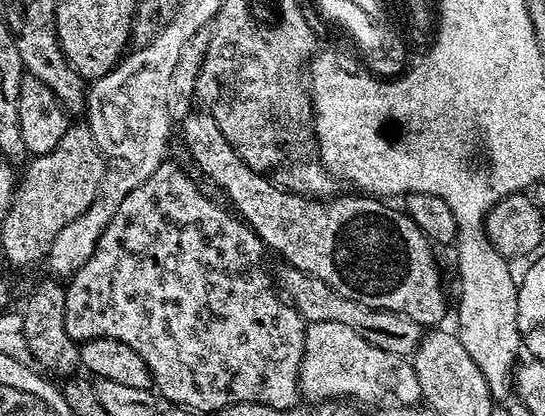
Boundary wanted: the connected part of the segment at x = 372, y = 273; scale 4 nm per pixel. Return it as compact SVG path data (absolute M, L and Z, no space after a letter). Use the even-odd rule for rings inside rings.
M192 111L192 112L188 113L186 117L182 118L181 125L183 125L183 141L185 144L187 144L187 149L189 152L191 152L191 157L193 160L195 160L195 163L199 167L200 171L203 172L204 175L207 176L208 179L211 180L212 183L215 184L216 187L219 188L221 192L227 193L228 199L231 200L233 204L235 204L235 206L233 206L234 212L236 214L238 214L238 216L240 218L242 218L242 220L244 222L246 222L246 224L251 226L251 230L254 231L256 233L256 235L258 235L259 238L262 239L264 246L268 250L273 249L273 250L277 251L285 259L283 261L288 266L295 267L295 268L315 277L315 278L321 279L322 281L324 281L324 283L329 284L335 292L337 292L343 296L347 296L349 299L359 300L361 303L367 304L371 308L384 309L385 311L391 311L391 312L399 312L401 315L407 316L409 319L416 321L416 323L421 325L422 327L435 327L435 326L438 326L440 324L440 322L442 322L439 320L441 320L442 317L445 316L447 313L447 297L445 294L443 294L443 277L441 274L439 274L438 263L435 262L434 251L436 252L436 250L433 248L432 242L428 241L427 237L417 227L417 223L413 223L413 219L409 219L407 217L406 213L403 212L402 208L395 206L395 209L394 209L394 207L391 206L394 204L388 203L386 200L380 199L374 195L355 195L355 196L359 196L359 197L339 197L340 195L335 195L335 196L332 196L330 199L320 199L317 197L302 197L302 195L300 195L299 193L291 193L288 189L282 189L281 186L275 185L274 183L272 183L271 178L264 177L263 174L250 169L249 166L246 163L244 163L242 159L239 158L235 148L233 148L232 145L229 144L228 141L225 139L225 135L221 135L221 131L217 127L217 119L213 119L213 115L211 113L206 112L206 111L200 111L200 113L198 113L198 111ZM403 256L407 256L407 266L405 266L404 269L403 269ZM402 269L403 269L403 274L401 274L400 277L397 278L395 281L395 273L401 272Z

